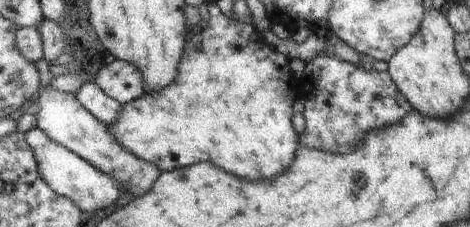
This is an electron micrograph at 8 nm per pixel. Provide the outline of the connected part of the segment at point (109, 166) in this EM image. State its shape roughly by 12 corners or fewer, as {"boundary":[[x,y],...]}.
{"boundary":[[39,91],[38,128],[124,185],[126,199],[163,172],[124,149],[77,95]]}

